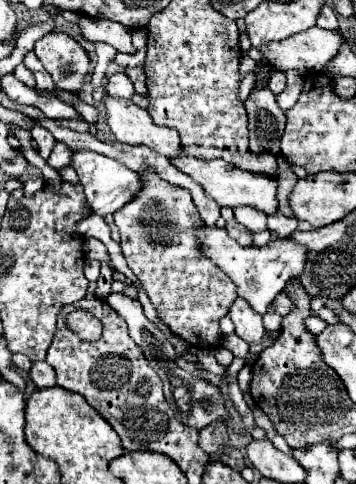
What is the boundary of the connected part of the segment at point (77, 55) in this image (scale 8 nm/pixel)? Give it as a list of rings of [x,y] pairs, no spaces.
[[[50,32],[36,42],[34,54],[58,88],[76,92],[84,84],[90,60],[82,46],[70,36]]]

